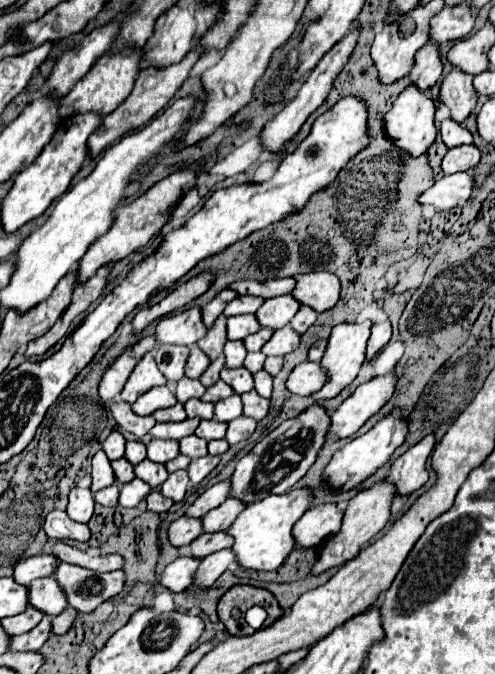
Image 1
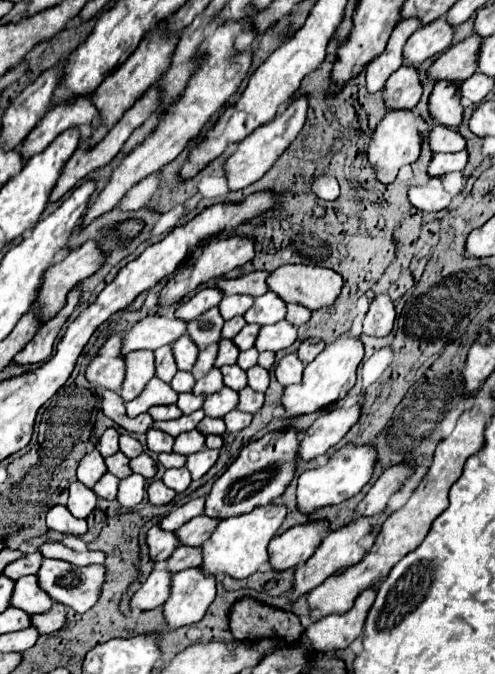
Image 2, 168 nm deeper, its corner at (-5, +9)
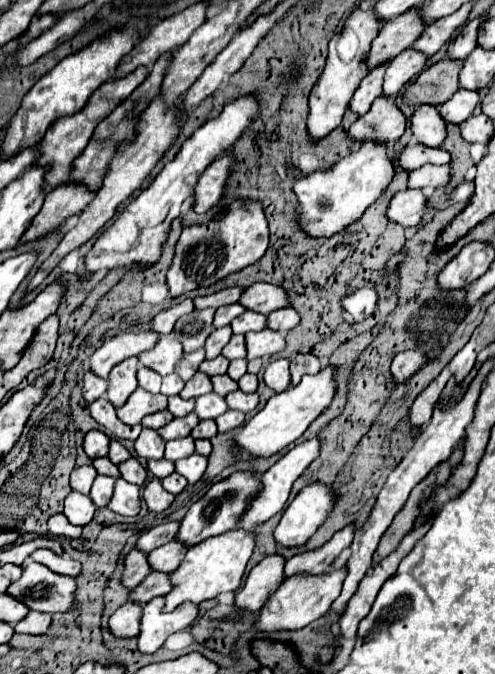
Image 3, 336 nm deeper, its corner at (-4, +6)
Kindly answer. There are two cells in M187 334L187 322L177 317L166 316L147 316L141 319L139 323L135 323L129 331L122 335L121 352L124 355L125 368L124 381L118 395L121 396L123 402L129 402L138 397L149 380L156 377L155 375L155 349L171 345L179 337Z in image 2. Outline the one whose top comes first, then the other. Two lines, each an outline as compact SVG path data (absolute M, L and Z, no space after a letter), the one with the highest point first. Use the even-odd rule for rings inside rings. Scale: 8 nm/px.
M147 316L135 323L129 331L122 335L122 355L133 351L154 351L159 347L171 345L179 337L187 334L187 322L177 317Z
M138 350L124 356L125 368L124 381L118 395L123 402L129 402L138 397L149 380L155 375L154 351Z

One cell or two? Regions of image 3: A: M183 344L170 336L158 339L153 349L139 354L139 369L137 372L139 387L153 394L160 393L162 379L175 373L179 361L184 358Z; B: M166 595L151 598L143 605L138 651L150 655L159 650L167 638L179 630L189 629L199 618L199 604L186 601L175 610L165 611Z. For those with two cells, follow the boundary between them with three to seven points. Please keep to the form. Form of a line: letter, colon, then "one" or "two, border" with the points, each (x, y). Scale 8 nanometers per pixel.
A: two, border (140, 365), (151, 367), (162, 377)
B: one

